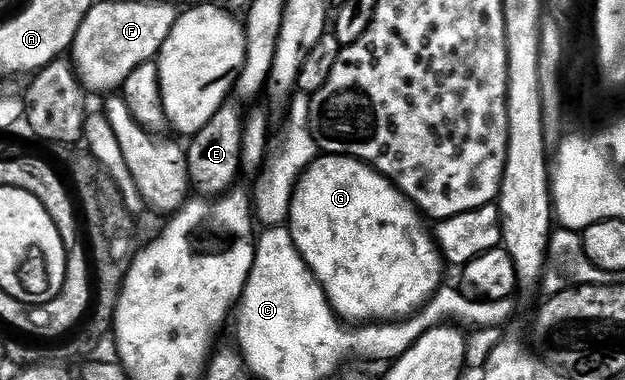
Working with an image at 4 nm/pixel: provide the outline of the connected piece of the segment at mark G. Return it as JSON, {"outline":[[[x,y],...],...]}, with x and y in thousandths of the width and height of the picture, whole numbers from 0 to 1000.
{"outline":[[[514,405],[509,408],[502,432],[485,455],[482,476],[469,505],[459,597],[462,613],[469,621],[472,647],[482,661],[482,674],[488,682],[490,700],[499,711],[501,729],[518,758],[528,797],[534,805],[534,818],[541,829],[550,832],[552,826],[568,842],[581,842],[590,834],[622,842],[659,829],[699,768],[701,758],[707,755],[706,695],[709,697],[709,676],[701,655],[698,629],[690,618],[688,603],[686,611],[680,603],[678,587],[682,589],[682,582],[677,576],[675,561],[669,558],[654,524],[632,492],[629,479],[611,463],[608,453],[602,453],[598,442],[592,442],[589,432],[582,432],[578,421],[565,418],[563,411]]]}

